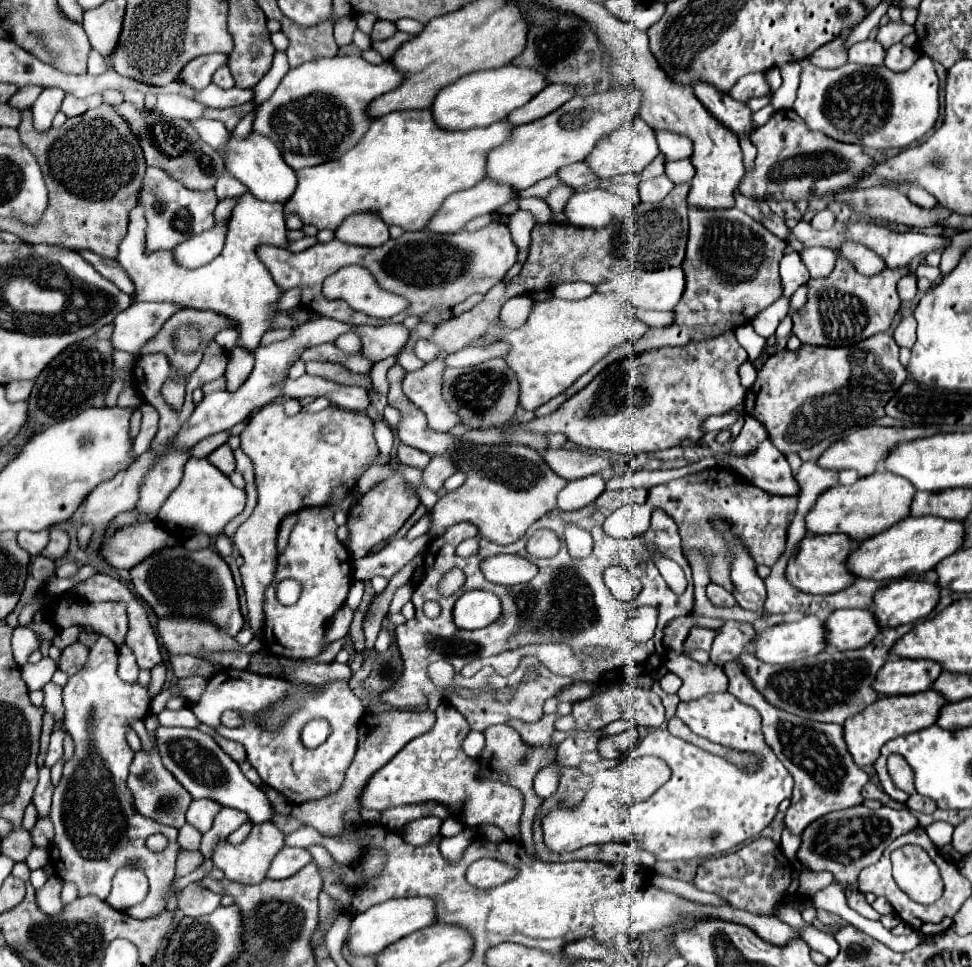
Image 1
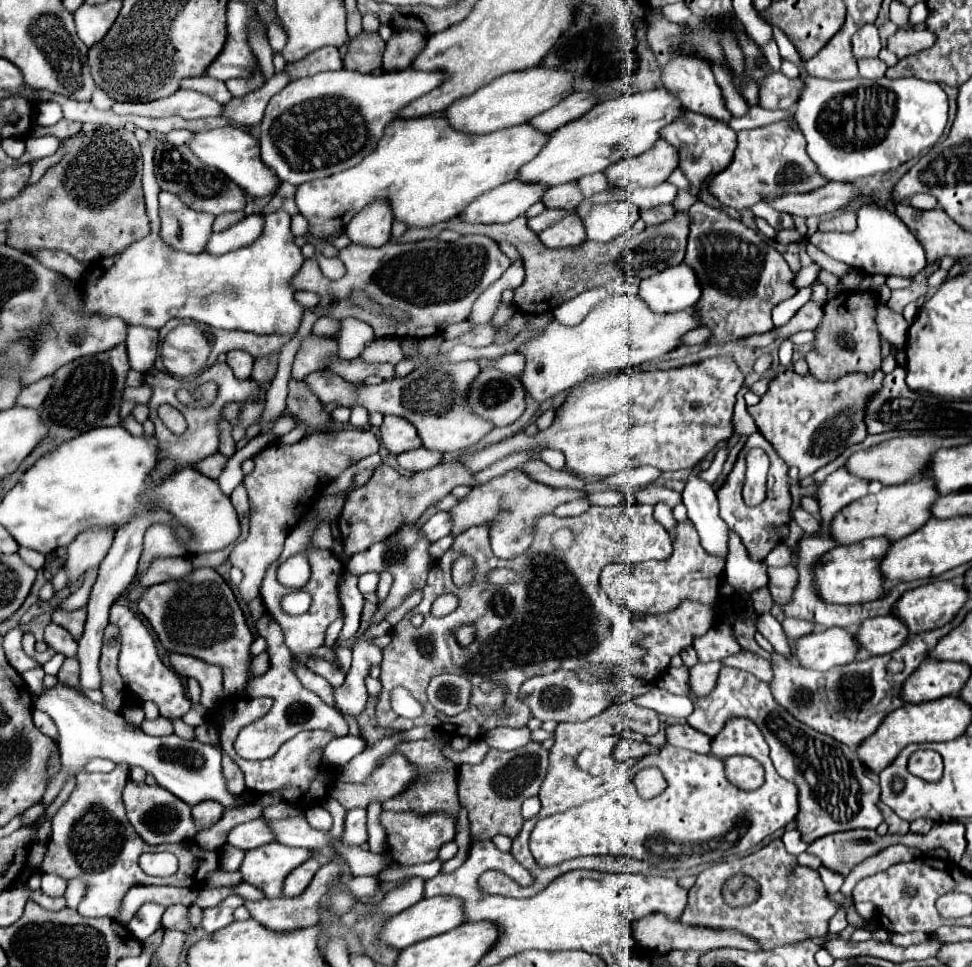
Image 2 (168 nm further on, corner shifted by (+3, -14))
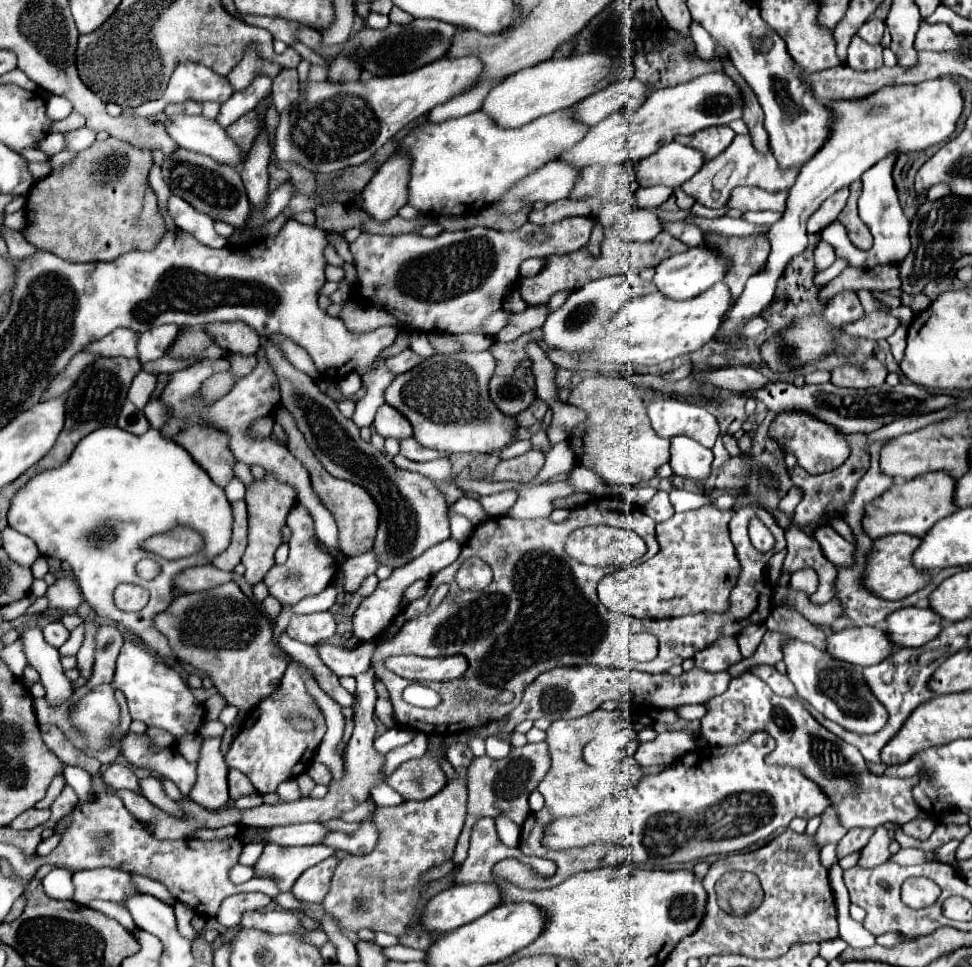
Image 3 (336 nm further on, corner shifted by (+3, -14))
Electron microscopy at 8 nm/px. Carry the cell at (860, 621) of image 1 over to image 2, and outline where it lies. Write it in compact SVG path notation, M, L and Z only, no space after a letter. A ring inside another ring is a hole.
M894 614L876 616L862 622L856 638L858 644L870 654L890 654L906 644L908 626Z

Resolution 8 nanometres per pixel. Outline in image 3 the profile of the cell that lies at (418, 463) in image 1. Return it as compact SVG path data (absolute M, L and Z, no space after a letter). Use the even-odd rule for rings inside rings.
M408 438L408 440L400 442L400 454L408 460L414 460L414 462L430 462L430 460L436 460L436 458L448 458L450 456L448 452L438 452L438 450L424 448L414 438Z

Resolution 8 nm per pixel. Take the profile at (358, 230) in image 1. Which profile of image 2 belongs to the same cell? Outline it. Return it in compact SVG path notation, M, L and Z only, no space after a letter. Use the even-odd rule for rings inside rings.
M374 200L352 218L352 222L346 226L344 232L354 244L378 248L390 240L392 220L394 220L394 214L392 214L390 202Z

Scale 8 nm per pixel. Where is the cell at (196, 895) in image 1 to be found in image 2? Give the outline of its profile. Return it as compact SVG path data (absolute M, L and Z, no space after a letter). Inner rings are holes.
M232 894L224 902L220 902L218 906L206 908L204 918L202 918L202 928L210 934L220 930L220 928L226 928L230 922L234 922L234 910L242 904L244 904L244 898Z

